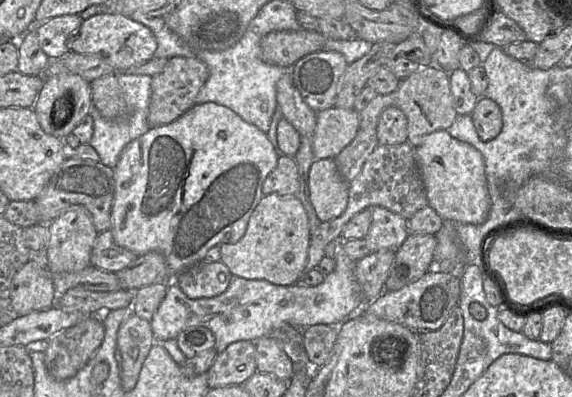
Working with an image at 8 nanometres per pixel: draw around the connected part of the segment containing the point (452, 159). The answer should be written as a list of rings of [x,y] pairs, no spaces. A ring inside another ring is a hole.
[[[437,130],[415,147],[416,159],[425,185],[428,205],[445,222],[483,223],[491,208],[483,155],[472,145],[453,138],[447,130]]]

